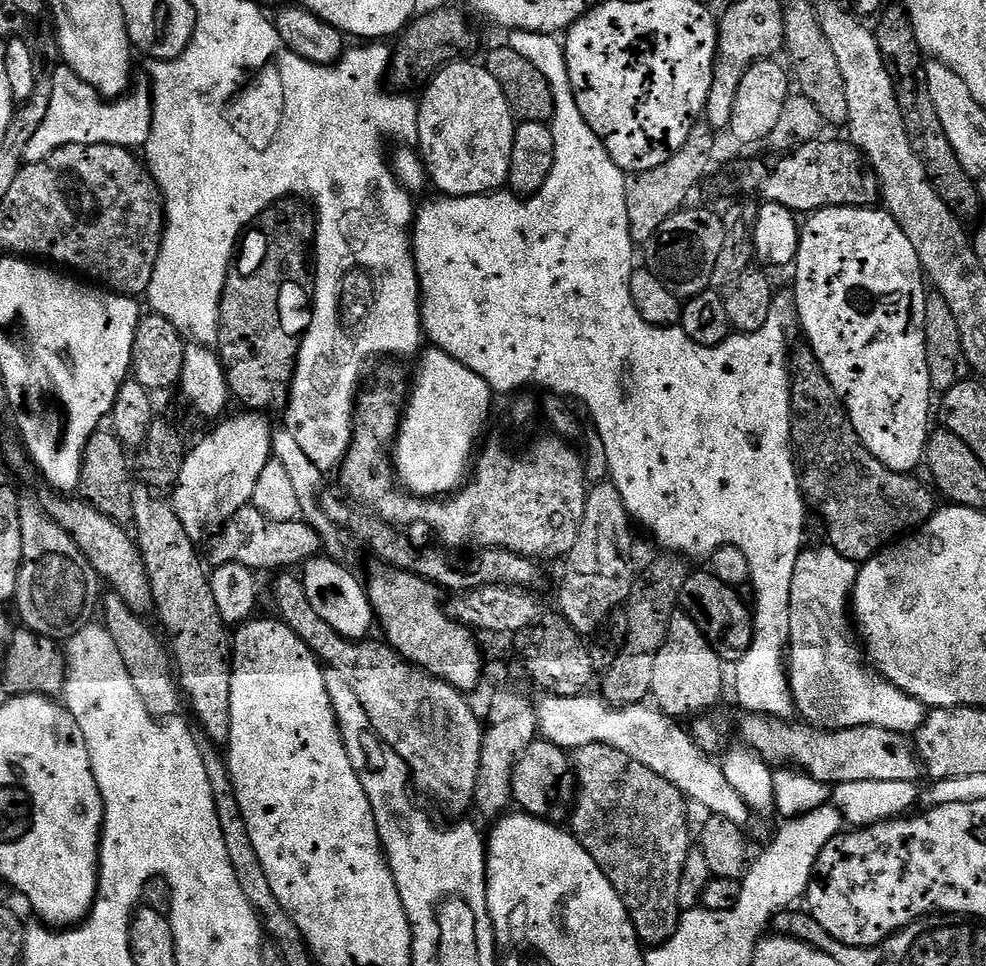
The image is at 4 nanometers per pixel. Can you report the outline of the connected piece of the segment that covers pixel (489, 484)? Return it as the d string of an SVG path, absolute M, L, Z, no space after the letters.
M388 363L392 364L386 365L380 376L385 386L380 391L365 391L359 397L352 445L338 469L343 491L355 503L367 506L397 526L429 524L448 550L505 548L529 558L567 557L582 526L589 490L589 485L584 484L584 460L572 449L575 447L552 434L517 456L500 444L485 443L484 453L482 448L475 457L470 479L459 490L447 498L413 495L398 486L390 455L400 429L402 409L410 395L407 386L410 376L396 365L399 363Z

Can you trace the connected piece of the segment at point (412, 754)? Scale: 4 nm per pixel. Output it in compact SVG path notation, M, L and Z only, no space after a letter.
M280 574L276 580L276 602L280 606L279 617L293 628L317 653L321 661L328 660L327 667L333 672L342 674L346 682L350 682L354 694L358 694L358 702L366 706L366 714L370 714L372 728L380 735L381 740L391 744L393 750L406 762L408 771L417 789L420 788L428 796L433 796L440 804L445 804L452 812L464 812L473 807L476 798L476 787L484 745L484 728L482 720L476 717L474 709L468 705L469 697L454 686L441 680L439 676L431 676L424 669L416 667L405 660L400 653L387 643L368 644L359 640L348 640L330 622L322 622L318 618L318 610L310 606L310 598L306 598L304 581L296 574Z

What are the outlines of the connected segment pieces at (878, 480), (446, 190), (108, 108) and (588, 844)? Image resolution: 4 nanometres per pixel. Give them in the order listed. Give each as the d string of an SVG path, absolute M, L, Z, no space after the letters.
M801 346L797 352L795 349L794 355L790 360L790 375L792 378L792 447L798 461L800 487L806 497L807 503L809 505L816 504L817 510L824 515L824 520L828 523L828 536L832 539L829 540L831 547L837 548L846 558L857 562L863 562L869 560L872 556L876 555L877 552L889 547L889 545L901 539L905 534L911 534L921 528L922 525L932 517L933 512L935 512L938 507L937 493L933 491L931 487L928 489L927 486L919 480L919 475L890 470L885 464L878 462L878 458L874 458L874 454L870 454L870 450L866 450L862 438L858 438L858 430L854 430L852 419L848 416L848 409L844 407L844 402L840 393L837 392L834 385L830 382L830 378L826 378L826 370L822 370L822 366L811 348Z
M453 62L440 69L431 80L428 81L426 87L423 89L424 97L419 97L418 103L420 105L420 117L416 123L416 130L414 133L415 139L420 139L418 151L424 161L424 167L428 169L429 181L436 184L437 193L443 194L448 198L455 198L458 196L486 196L490 192L503 189L508 183L508 175L510 174L510 154L514 146L514 134L516 133L517 121L512 114L512 108L508 104L506 94L502 90L502 86L498 82L498 78L494 78L494 74L490 74L487 67L483 63L480 64L464 64L468 62Z
M67 66L58 67L52 80L49 110L26 145L24 164L42 162L54 150L71 144L113 144L129 150L140 150L147 144L152 133L152 93L147 87L133 87L123 96L105 98Z
M591 744L575 749L574 776L580 779L580 797L570 816L571 831L618 890L632 915L641 941L648 946L664 944L680 925L680 883L688 854L694 847L693 833L692 836L688 833L689 801L684 793L666 782L666 778L654 774L650 766L642 766L642 762L630 758L630 754L622 754L622 750L605 744Z

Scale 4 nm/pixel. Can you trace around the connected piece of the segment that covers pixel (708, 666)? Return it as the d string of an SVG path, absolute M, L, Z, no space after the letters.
M677 610L670 618L669 632L655 659L651 699L660 711L673 718L707 713L707 708L714 707L724 692L724 668L725 661L720 659L701 628L687 612Z

